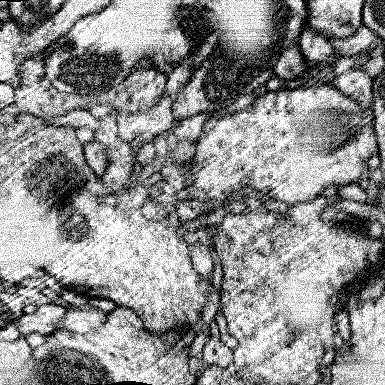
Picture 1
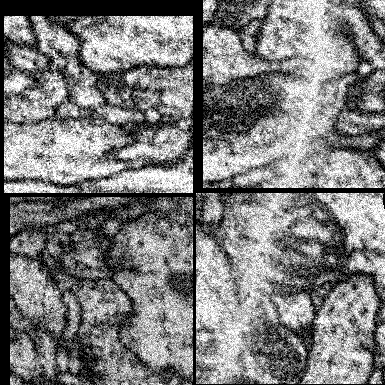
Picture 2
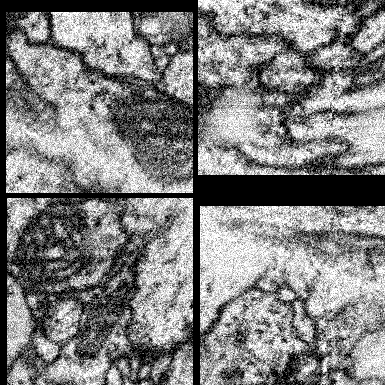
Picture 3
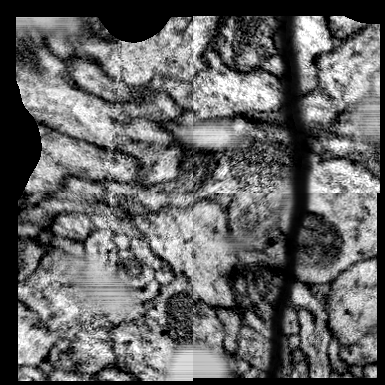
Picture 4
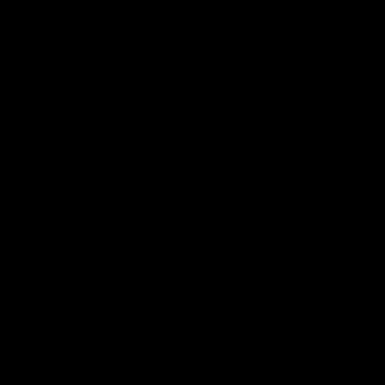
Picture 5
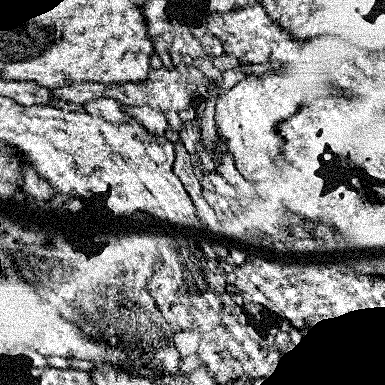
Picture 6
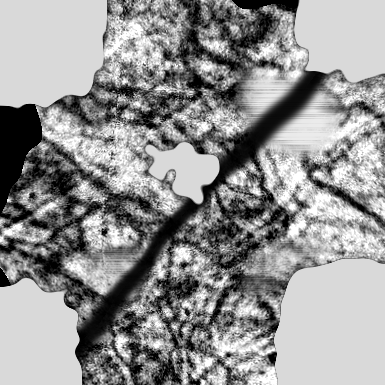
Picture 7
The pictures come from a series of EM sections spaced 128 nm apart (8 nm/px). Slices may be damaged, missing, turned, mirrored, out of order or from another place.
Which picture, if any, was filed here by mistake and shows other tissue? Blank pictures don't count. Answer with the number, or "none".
1

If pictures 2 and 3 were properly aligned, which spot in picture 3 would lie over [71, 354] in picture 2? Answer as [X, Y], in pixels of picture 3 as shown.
[295, 365]

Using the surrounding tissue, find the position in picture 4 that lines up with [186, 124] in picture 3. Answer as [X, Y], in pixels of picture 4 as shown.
[268, 131]

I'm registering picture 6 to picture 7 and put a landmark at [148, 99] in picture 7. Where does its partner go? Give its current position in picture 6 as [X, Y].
[94, 85]

